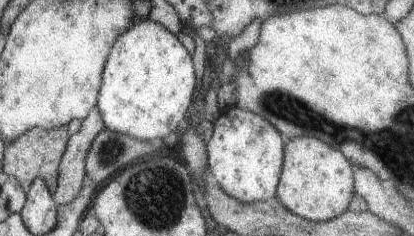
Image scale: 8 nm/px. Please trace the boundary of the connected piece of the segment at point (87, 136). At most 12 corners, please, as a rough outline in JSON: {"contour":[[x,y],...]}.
{"contour":[[96,106],[69,136],[51,194],[57,205],[80,192],[84,156],[104,124]]}

